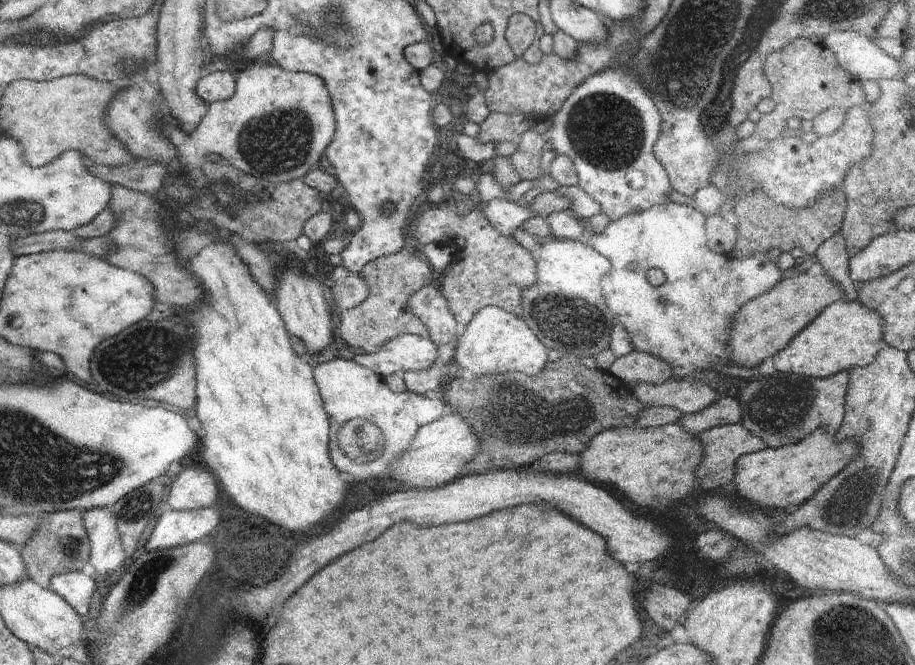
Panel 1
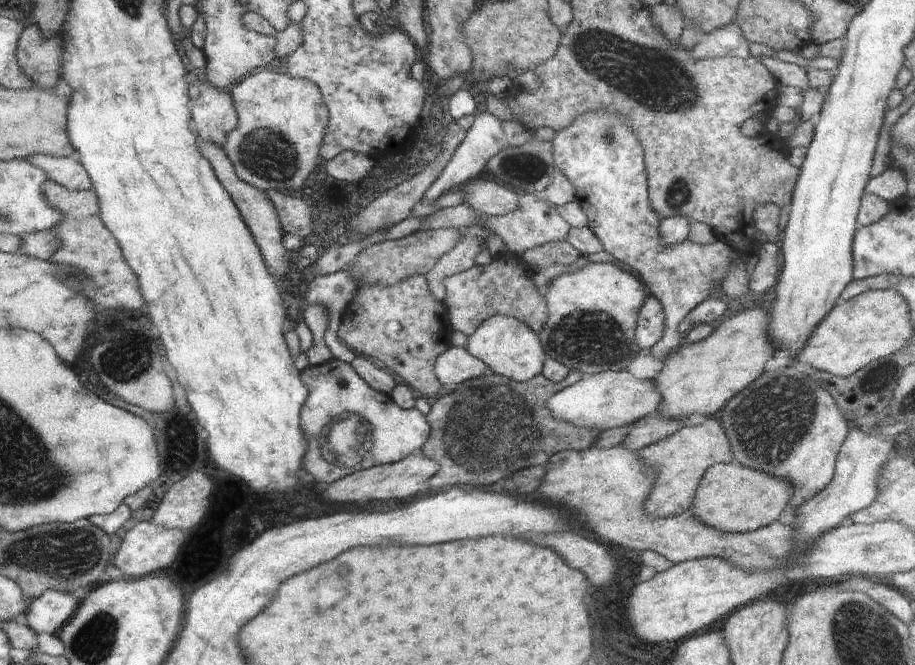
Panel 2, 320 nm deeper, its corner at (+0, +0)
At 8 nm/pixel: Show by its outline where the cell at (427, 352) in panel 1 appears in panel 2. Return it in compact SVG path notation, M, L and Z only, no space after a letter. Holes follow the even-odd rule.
M451 345L434 362L434 374L441 385L462 384L470 378L478 378L490 370L471 356L466 349Z

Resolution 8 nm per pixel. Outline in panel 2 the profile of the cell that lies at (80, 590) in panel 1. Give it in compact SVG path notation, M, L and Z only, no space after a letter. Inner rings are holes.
M46 590L41 597L32 600L30 612L26 614L26 624L38 635L56 635L79 604L72 593Z

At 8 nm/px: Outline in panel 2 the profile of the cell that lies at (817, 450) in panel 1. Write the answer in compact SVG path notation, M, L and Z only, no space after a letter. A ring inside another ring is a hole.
M737 462L715 463L706 470L697 492L689 512L698 522L722 532L751 532L783 520L794 486L778 476L746 468Z

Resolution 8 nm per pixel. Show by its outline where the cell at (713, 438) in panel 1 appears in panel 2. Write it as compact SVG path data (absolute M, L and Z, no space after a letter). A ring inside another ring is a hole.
M715 416L685 424L678 432L642 448L638 454L648 466L656 468L658 478L650 496L646 498L646 510L654 518L670 518L689 511L706 470L715 463L733 463L735 460L728 436Z

